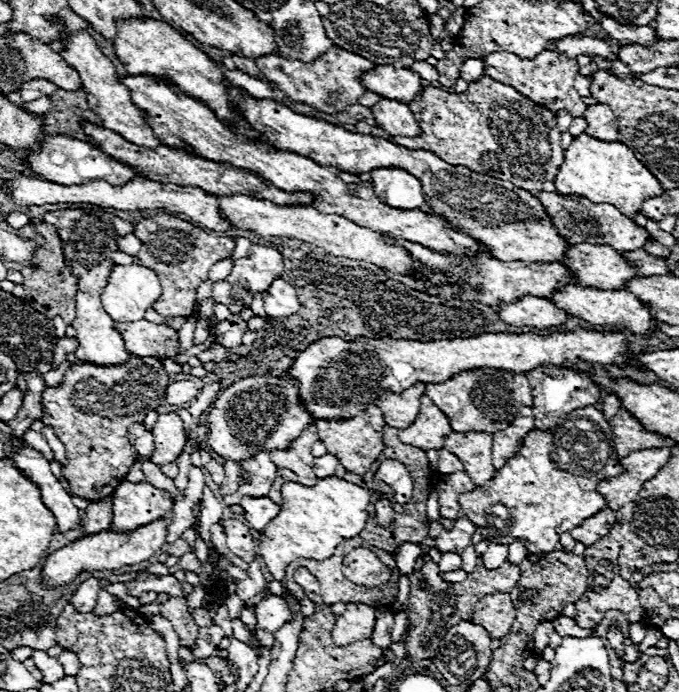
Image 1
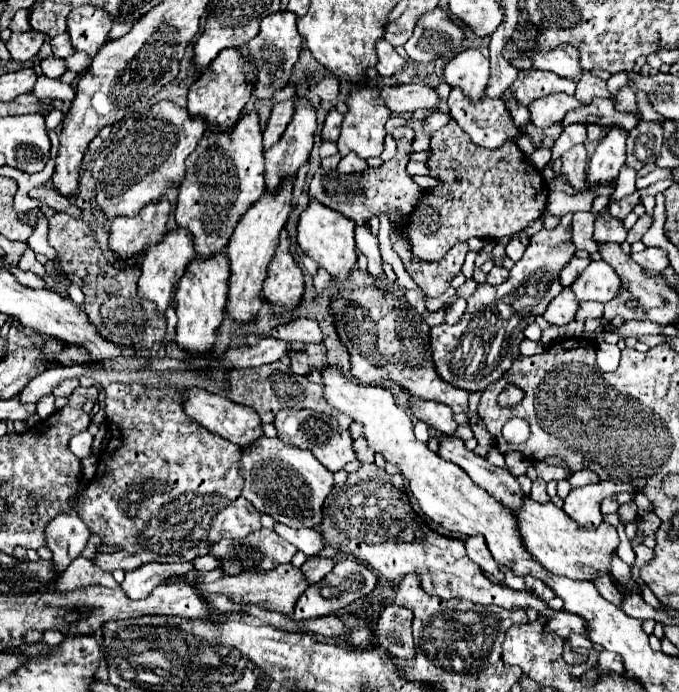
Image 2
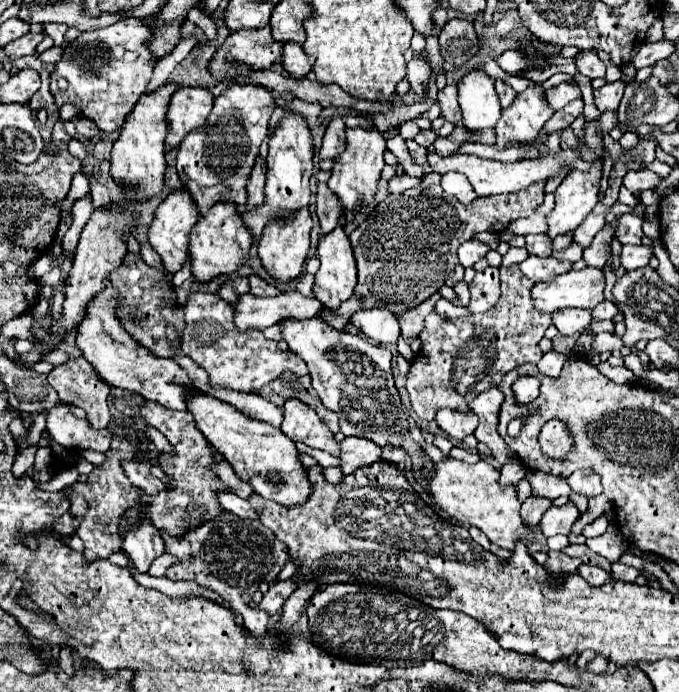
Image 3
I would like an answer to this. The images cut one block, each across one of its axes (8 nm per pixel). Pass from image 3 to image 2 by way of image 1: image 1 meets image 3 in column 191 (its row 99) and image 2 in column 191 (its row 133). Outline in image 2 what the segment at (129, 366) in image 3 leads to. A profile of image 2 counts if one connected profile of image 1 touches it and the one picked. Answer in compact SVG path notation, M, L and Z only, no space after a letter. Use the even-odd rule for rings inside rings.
M184 388L184 410L190 416L190 420L200 422L202 426L206 426L210 432L238 444L238 446L250 446L254 440L258 440L264 432L262 432L262 422L258 418L258 414L250 408L250 406L242 406L238 402L232 402L228 398L222 398L218 394L212 394L204 388Z

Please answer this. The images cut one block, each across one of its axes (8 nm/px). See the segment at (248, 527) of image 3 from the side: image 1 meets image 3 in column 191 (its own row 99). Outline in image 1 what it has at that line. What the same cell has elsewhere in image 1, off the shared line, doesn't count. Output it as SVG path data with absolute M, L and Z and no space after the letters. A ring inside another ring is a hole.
M542 50L536 58L526 60L518 58L510 52L494 52L484 58L484 76L494 78L496 82L506 82L506 86L514 86L520 94L526 94L530 100L538 102L540 106L546 106L554 112L568 110L574 118L582 116L586 112L586 104L578 96L574 88L574 78L578 74L576 60L568 60L556 50Z

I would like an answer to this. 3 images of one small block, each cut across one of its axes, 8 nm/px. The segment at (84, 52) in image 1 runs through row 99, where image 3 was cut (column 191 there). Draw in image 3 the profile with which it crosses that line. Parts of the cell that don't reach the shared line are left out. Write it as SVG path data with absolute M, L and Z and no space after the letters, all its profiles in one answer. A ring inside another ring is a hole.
M178 88L172 94L166 120L168 120L168 136L166 150L178 146L184 136L206 122L214 104L214 96L208 88Z

